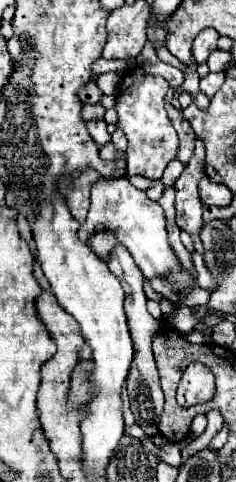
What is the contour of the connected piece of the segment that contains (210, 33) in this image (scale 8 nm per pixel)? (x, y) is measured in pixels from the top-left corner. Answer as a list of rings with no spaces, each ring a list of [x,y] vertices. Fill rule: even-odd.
[[[202,29],[198,33],[198,37],[194,39],[194,45],[192,45],[192,55],[196,59],[196,63],[206,63],[210,51],[216,49],[216,41],[218,41],[218,33],[214,29]]]

